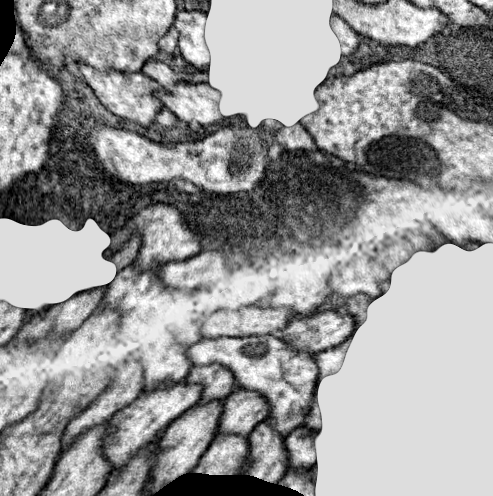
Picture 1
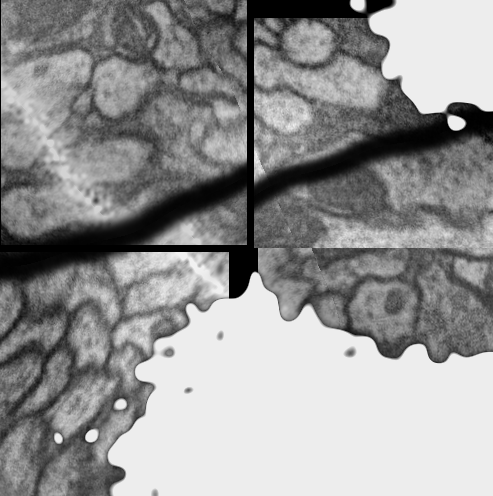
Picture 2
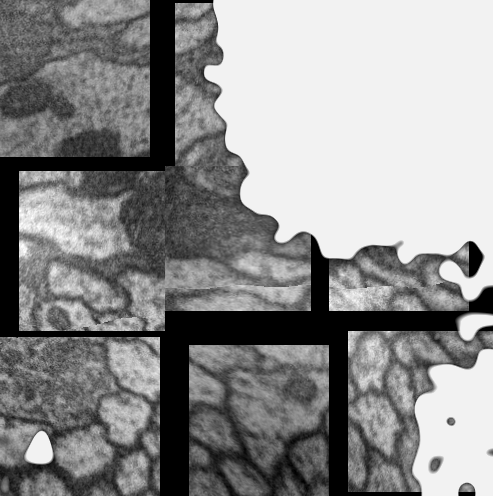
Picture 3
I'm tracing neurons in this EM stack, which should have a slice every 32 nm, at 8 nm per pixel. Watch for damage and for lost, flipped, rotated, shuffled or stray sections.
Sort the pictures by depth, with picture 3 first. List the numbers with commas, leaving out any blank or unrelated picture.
3, 2, 1

